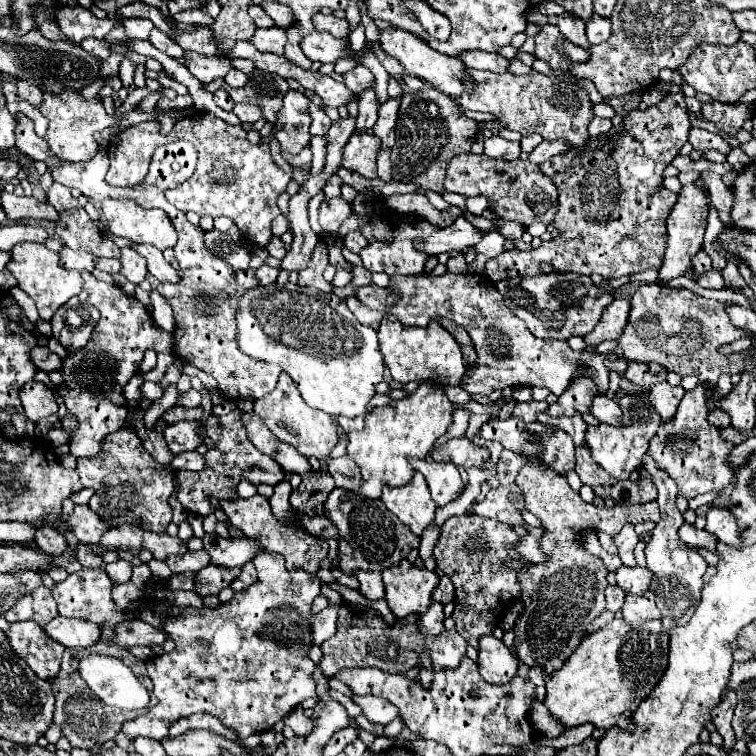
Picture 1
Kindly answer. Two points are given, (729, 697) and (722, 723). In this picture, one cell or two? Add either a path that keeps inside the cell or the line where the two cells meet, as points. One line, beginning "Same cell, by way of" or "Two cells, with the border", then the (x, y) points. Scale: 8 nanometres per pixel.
Same cell, by way of (722, 714)

